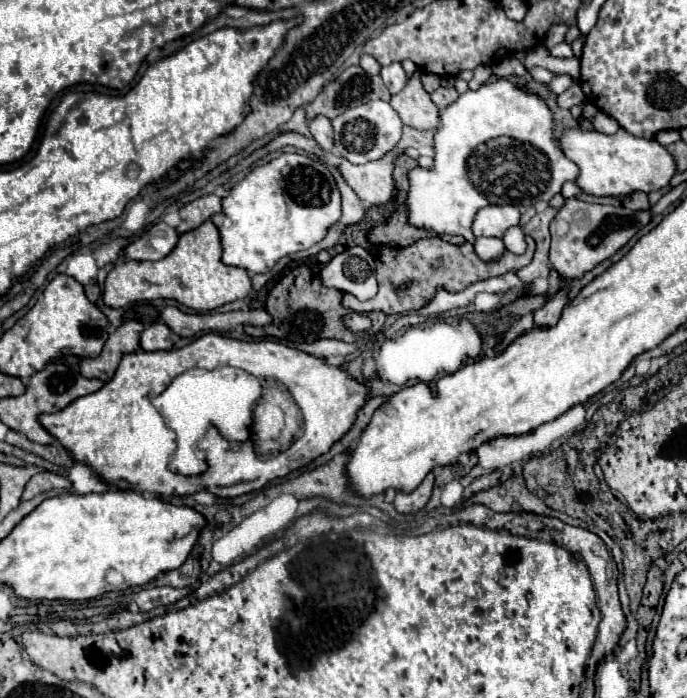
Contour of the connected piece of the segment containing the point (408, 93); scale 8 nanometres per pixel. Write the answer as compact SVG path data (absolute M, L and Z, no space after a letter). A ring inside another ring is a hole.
M415 70L409 76L407 86L391 98L391 108L399 114L399 118L405 126L411 126L417 130L437 128L443 112L431 102L429 94L423 90L419 70Z

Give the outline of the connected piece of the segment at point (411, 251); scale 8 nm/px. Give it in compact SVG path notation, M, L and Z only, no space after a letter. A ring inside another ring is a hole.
M437 236L419 240L407 248L383 248L377 254L377 282L379 282L377 296L361 302L355 296L345 294L343 306L353 312L381 310L385 314L403 314L403 312L419 310L435 298L439 288L445 288L449 292L459 292L479 280L501 276L505 272L515 272L527 266L533 260L533 254L535 254L535 240L531 236L527 236L525 254L515 256L511 252L503 252L503 256L497 260L481 260L469 242L465 242L463 246L453 246L449 242L443 242ZM403 278L407 278L407 288L401 288Z

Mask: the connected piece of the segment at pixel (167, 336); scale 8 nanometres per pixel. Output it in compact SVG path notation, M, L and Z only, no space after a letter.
M160 320L146 326L141 336L141 348L147 352L153 350L171 350L173 340L171 340L171 328Z

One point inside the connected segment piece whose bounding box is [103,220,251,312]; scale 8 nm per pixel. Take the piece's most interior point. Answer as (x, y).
(193, 274)

